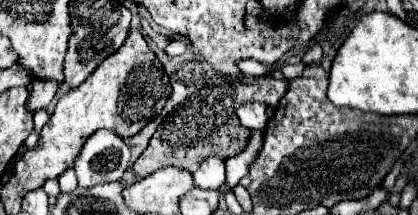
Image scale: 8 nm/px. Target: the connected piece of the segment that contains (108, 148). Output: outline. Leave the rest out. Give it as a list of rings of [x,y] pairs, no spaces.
[[[99,130],[83,144],[81,154],[75,158],[75,174],[79,180],[79,188],[91,188],[97,184],[121,180],[129,166],[129,148],[113,130]]]

